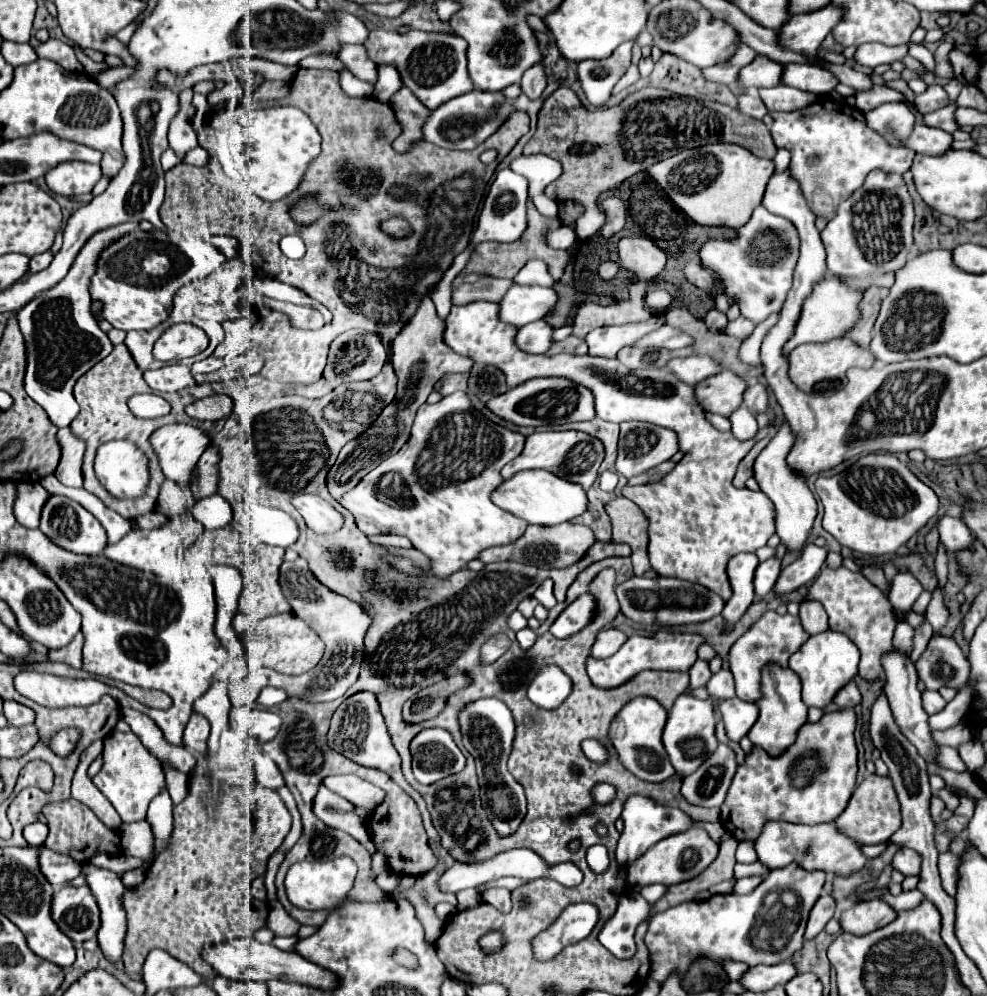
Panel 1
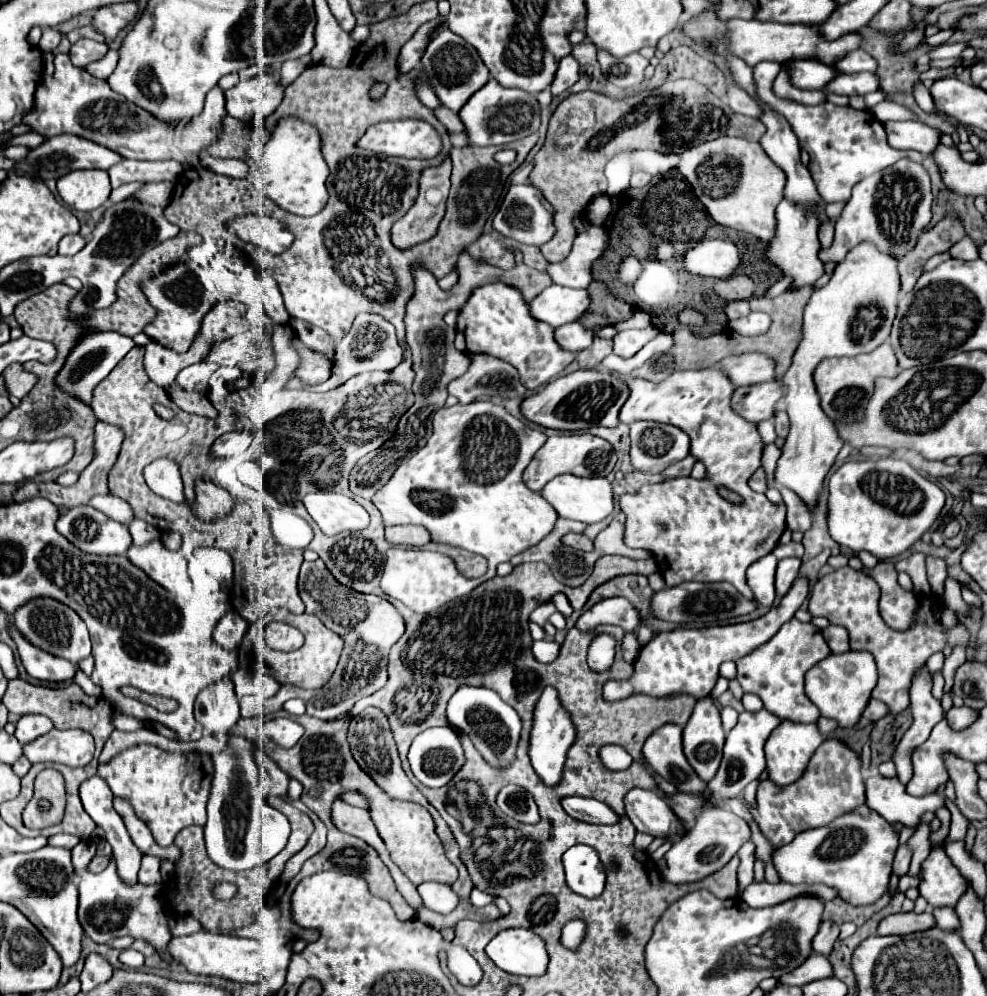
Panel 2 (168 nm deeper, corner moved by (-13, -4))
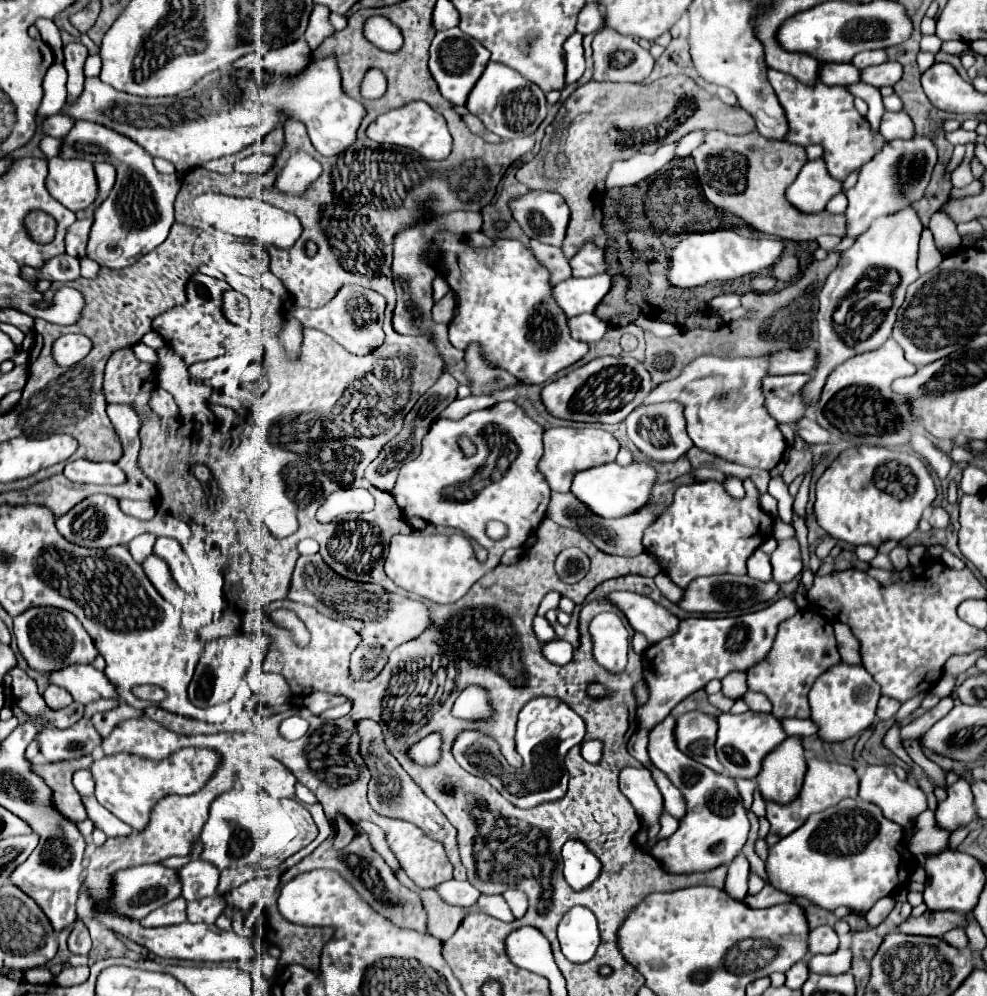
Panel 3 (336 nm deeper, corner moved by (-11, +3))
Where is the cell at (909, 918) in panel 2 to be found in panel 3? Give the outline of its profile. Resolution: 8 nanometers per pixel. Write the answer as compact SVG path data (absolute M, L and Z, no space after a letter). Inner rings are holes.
M926 910L920 918L908 918L906 922L902 922L898 926L898 930L904 934L914 934L914 936L936 936L936 938L940 938L948 930L966 928L966 924L968 924L966 914Z

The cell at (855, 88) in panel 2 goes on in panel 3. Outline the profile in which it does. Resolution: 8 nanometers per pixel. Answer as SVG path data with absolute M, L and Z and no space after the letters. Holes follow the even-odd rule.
M884 62L880 66L870 66L862 70L862 82L880 86L894 86L902 78L902 66L898 62Z

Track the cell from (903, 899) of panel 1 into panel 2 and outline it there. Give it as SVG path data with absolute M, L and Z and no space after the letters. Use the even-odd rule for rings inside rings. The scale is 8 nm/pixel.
M932 909L932 915L936 919L936 925L944 931L956 931L960 925L954 909Z

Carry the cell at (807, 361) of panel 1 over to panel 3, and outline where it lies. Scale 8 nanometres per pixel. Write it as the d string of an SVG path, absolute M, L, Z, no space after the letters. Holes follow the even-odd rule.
M890 338L884 346L848 358L828 376L820 400L814 406L816 422L834 438L852 446L872 444L886 448L904 448L916 432L916 416L900 394L892 392L892 382L900 376L912 376L916 366L904 358L904 350Z

